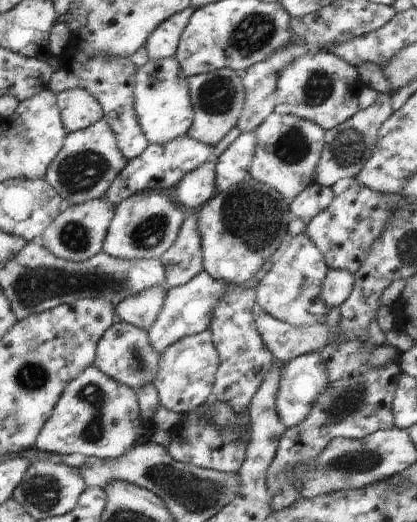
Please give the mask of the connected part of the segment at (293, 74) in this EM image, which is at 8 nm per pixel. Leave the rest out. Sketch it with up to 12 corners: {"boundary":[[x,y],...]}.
{"boundary":[[329,51],[279,70],[274,113],[329,131],[359,112],[363,82]]}

